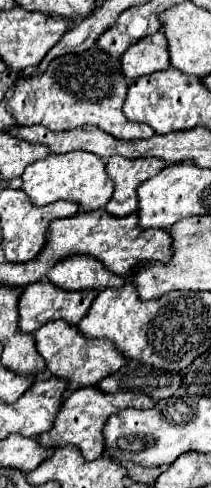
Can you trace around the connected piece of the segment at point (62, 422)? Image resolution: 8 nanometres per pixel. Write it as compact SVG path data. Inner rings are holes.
M96 386L78 388L64 400L64 404L58 410L58 418L52 426L52 430L38 436L38 442L44 446L64 446L64 444L76 444L82 450L82 456L86 460L96 460L104 454L104 424L106 420L124 410L124 408L152 408L156 402L150 396L144 394L132 394L132 392L116 392L116 394L104 394Z

